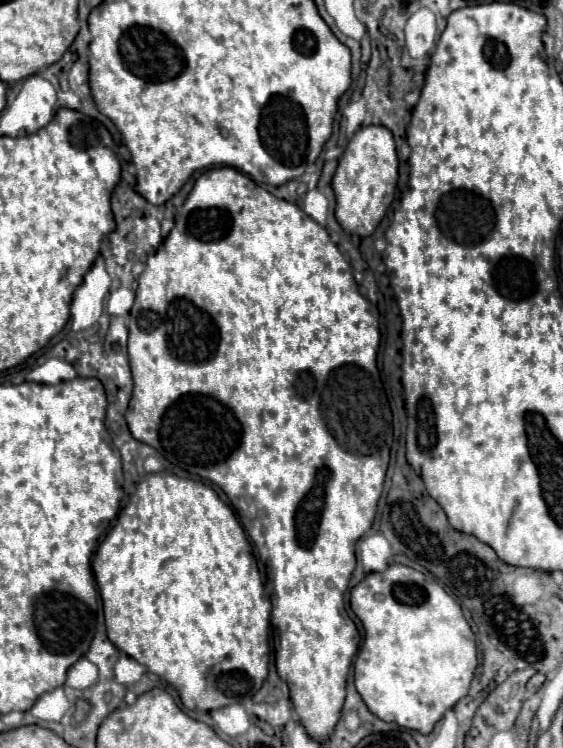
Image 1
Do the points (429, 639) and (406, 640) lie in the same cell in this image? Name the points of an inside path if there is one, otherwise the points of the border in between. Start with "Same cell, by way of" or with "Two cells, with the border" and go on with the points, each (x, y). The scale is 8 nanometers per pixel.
Same cell, by way of (418, 643)

